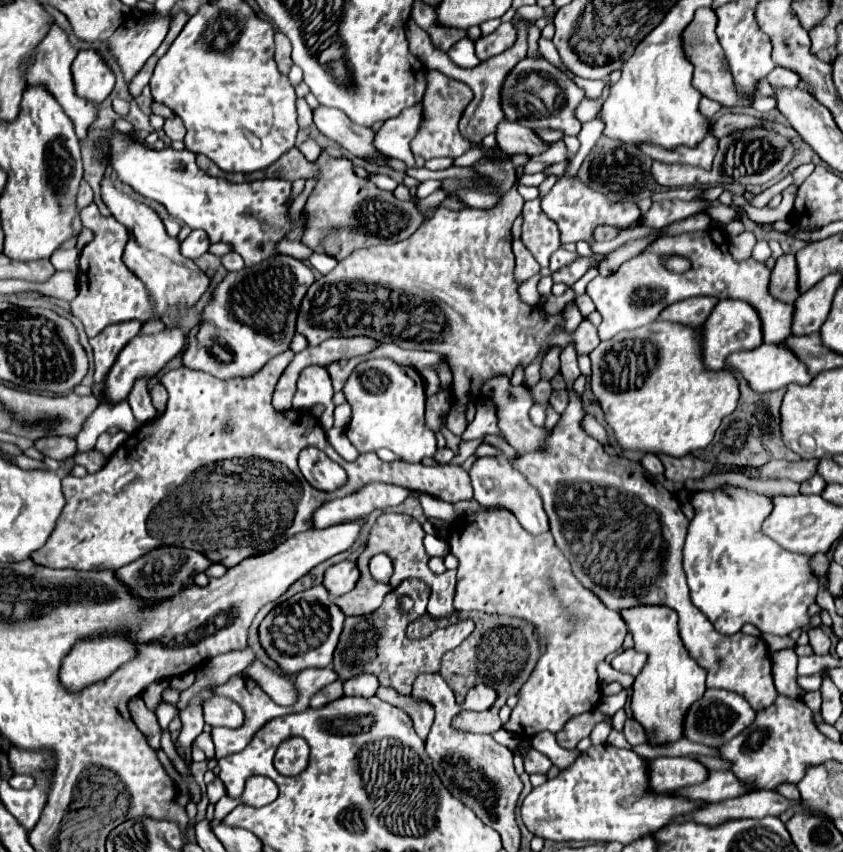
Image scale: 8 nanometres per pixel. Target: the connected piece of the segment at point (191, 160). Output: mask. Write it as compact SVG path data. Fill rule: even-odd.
M113 134L113 140L111 140L111 164L117 170L119 178L125 184L129 184L135 192L139 192L145 198L161 202L171 216L179 218L189 228L205 230L211 242L229 244L233 248L233 252L237 252L245 260L245 266L255 266L255 264L279 254L277 244L283 238L287 238L287 234L293 230L293 218L289 216L293 184L289 180L263 178L263 180L255 180L255 182L231 184L227 180L207 176L195 164L195 156L191 152L185 152L185 150L175 152L171 148L149 150L149 148L143 148L139 142L129 140L127 134Z

